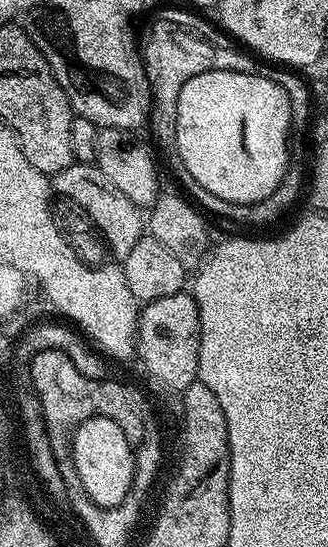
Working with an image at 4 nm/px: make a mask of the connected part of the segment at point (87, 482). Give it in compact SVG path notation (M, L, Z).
M90 418L75 428L75 433L71 440L71 459L73 464L77 464L77 476L81 479L85 492L99 506L119 506L125 500L130 486L134 482L135 456L136 451L131 444L128 431L122 430L113 420L108 418Z

